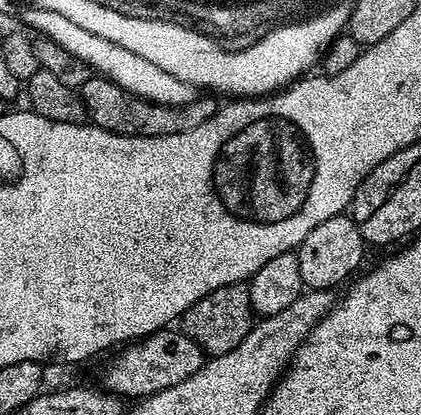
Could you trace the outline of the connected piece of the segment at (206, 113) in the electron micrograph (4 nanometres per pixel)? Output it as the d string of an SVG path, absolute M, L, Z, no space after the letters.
M91 77L83 81L79 94L88 122L92 126L127 137L171 137L171 133L187 133L187 129L196 129L197 126L203 125L203 121L210 119L219 106L218 100L213 100L216 98L209 93L202 94L187 105L159 105L135 97L119 89L119 85L109 79L100 77Z

